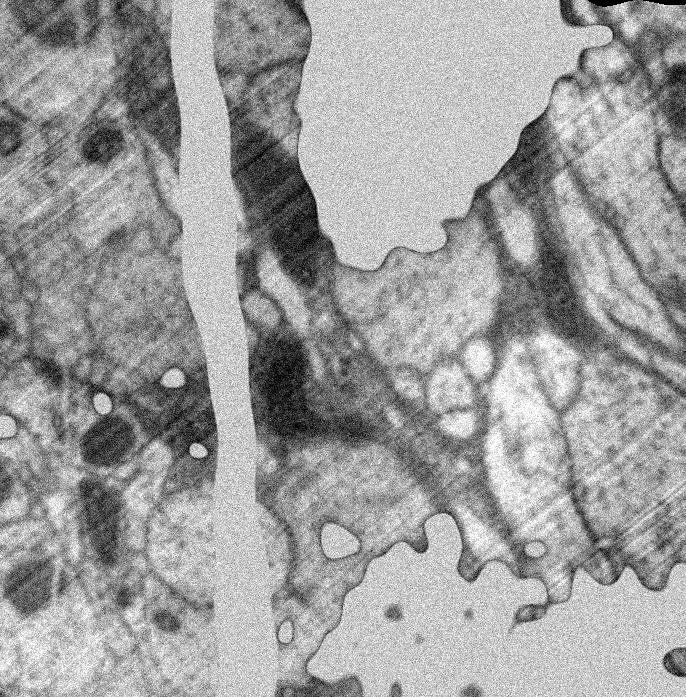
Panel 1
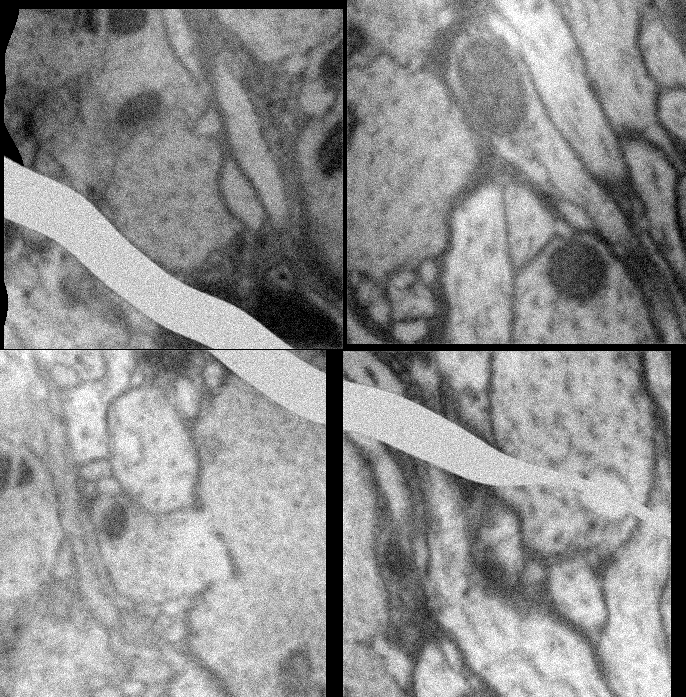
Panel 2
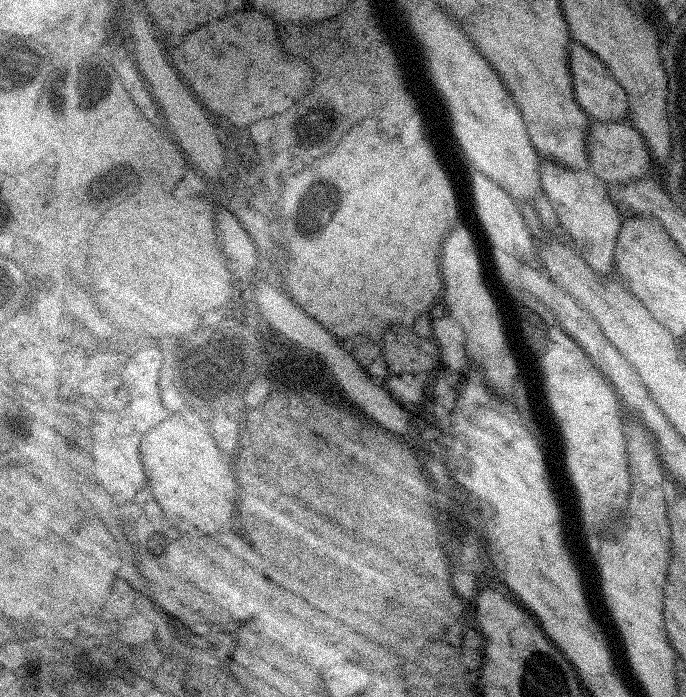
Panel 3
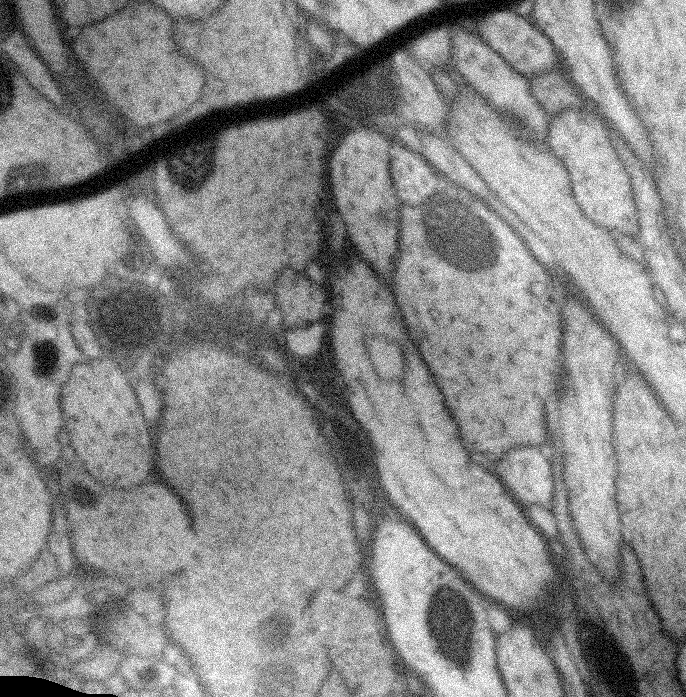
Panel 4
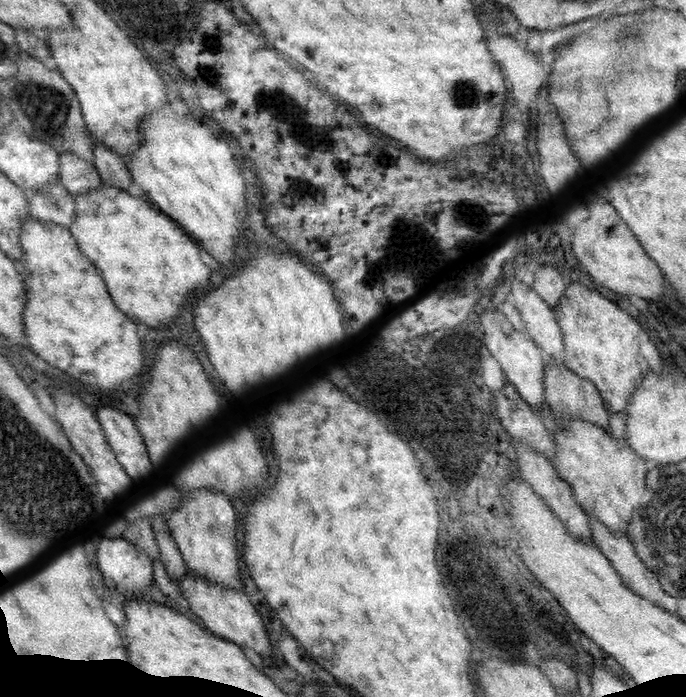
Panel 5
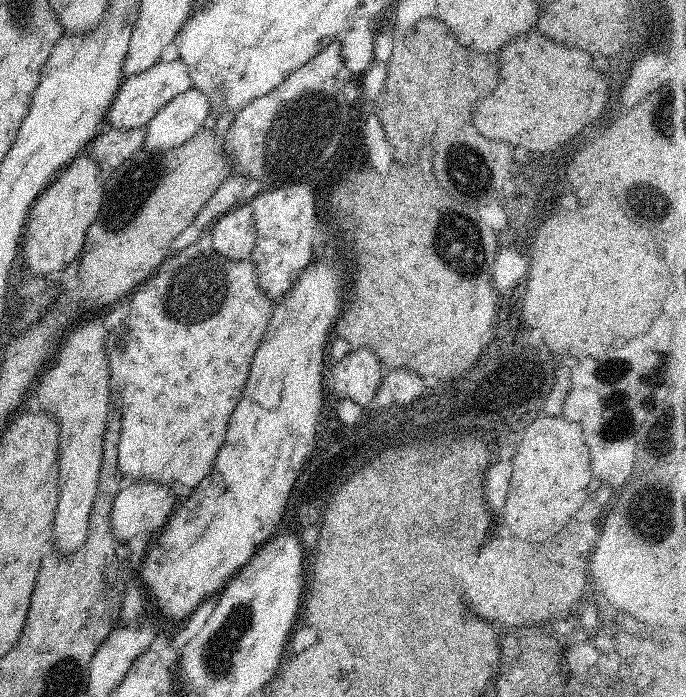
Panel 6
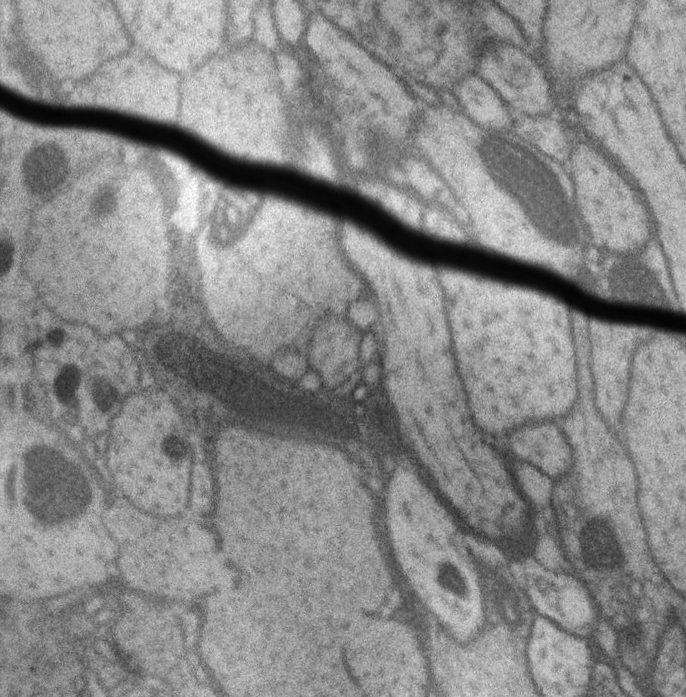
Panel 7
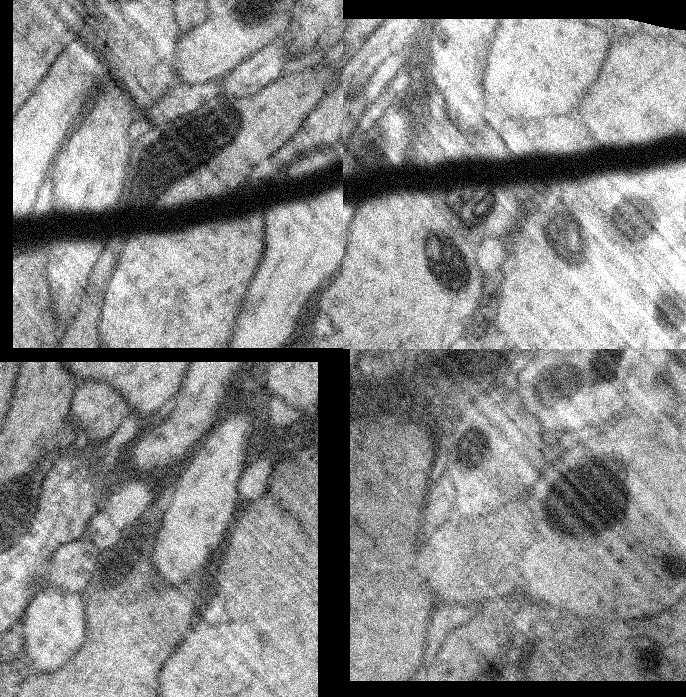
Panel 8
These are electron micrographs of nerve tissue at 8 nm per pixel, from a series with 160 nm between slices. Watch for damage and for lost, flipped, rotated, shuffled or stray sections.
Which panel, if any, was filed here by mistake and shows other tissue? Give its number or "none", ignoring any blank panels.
5

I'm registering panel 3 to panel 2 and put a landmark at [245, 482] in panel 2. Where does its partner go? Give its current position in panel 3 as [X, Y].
[287, 505]

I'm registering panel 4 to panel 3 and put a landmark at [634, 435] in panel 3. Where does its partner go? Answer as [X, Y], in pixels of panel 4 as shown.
[588, 353]

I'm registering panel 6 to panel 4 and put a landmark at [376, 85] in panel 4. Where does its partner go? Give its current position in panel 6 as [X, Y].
[266, 158]

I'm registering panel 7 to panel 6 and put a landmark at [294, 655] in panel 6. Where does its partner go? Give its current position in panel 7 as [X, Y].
[404, 625]

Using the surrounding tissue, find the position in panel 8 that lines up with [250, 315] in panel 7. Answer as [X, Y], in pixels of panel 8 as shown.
[414, 341]

